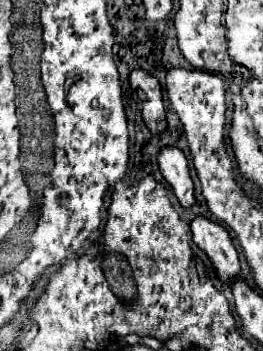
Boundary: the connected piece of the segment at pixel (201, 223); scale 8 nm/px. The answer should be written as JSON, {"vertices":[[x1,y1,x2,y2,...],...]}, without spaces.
{"vertices":[[198,215,192,221,192,233,194,243,208,255,212,261,212,267,220,281,234,281,240,275,240,261,238,253,232,245,232,239,228,231,214,221,208,221,206,217]]}

